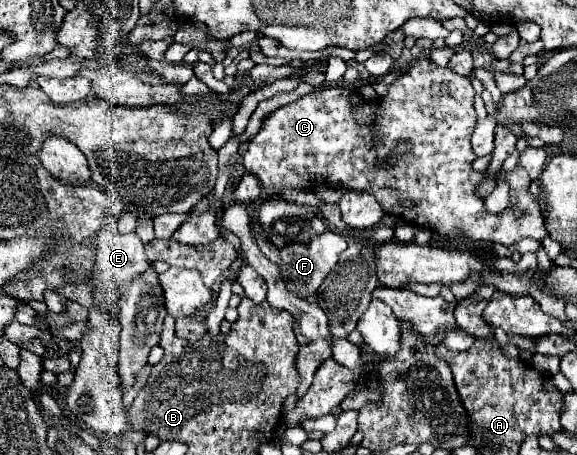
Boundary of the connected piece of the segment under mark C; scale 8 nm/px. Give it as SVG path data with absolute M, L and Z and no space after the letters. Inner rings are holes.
M419 58L407 72L405 72L405 76L401 76L401 78L397 78L391 86L389 86L389 94L385 96L385 98L379 98L379 100L373 100L373 102L365 102L363 106L351 106L349 104L349 92L357 92L359 90L359 84L355 84L355 86L351 86L351 88L321 88L321 90L315 90L315 92L311 92L311 94L307 94L307 96L301 96L299 100L295 100L295 102L291 102L291 104L287 104L287 106L281 106L281 108L277 108L273 114L269 114L267 118L265 118L265 122L261 124L261 130L257 132L257 136L254 136L249 142L247 152L243 155L243 166L245 167L247 172L251 174L255 174L259 180L261 180L261 184L263 184L263 188L265 188L265 192L269 194L269 196L279 196L283 190L287 190L287 188L299 188L299 190L311 190L311 188L315 188L315 186L321 186L321 184L325 184L325 186L333 186L333 188L337 188L337 186L343 186L343 188L351 188L351 190L365 190L365 192L371 192L381 204L383 204L383 210L387 212L387 214L393 214L393 216L401 216L405 222L413 222L413 224L417 224L417 226L423 226L423 228L431 228L431 230L437 230L439 234L455 234L455 230L461 230L469 240L483 240L483 242L499 242L499 244L503 244L503 246L513 246L515 242L519 242L521 238L533 238L533 240L537 240L537 242L543 242L543 238L547 236L547 230L545 230L545 226L543 226L543 214L541 214L541 206L537 204L537 200L529 194L529 186L531 186L531 178L527 176L527 172L523 172L523 168L515 168L511 174L509 174L509 184L511 184L511 204L509 204L509 208L507 210L503 210L503 212L499 212L499 214L489 214L487 210L485 210L485 204L483 204L483 200L481 198L477 198L475 196L475 184L479 184L479 180L481 180L481 174L479 172L473 172L471 170L471 162L475 160L475 154L471 152L471 144L469 144L469 138L471 138L471 134L469 132L473 132L473 128L475 128L475 124L477 124L477 114L475 114L475 106L473 106L473 98L475 98L475 90L473 90L473 86L471 86L471 82L469 82L469 78L463 78L463 76L459 76L459 74L455 74L455 72L451 72L449 68L439 68L439 66L435 66L431 60L427 60L427 58ZM397 140L411 140L413 142L413 150L405 156L405 158L395 158L393 156L393 146L395 146L395 142ZM393 156L393 160L395 160L395 164L393 164L393 168L385 168L385 170L381 170L381 166L383 164L387 164L387 158L391 158Z

